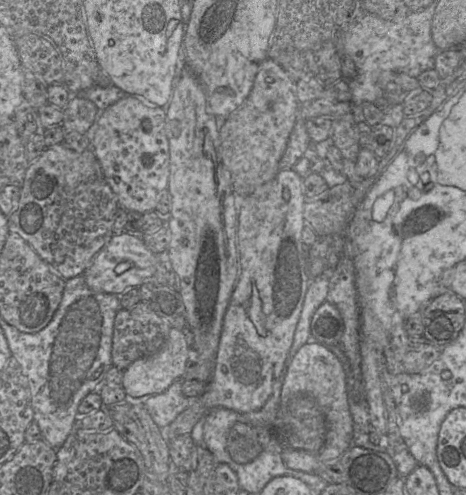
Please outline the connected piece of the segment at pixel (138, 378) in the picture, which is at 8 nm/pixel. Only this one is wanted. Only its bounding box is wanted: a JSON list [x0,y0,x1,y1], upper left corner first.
[122,328,189,399]

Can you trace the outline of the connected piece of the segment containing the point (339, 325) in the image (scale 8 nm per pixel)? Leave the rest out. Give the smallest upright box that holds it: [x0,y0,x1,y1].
[310,301,344,346]

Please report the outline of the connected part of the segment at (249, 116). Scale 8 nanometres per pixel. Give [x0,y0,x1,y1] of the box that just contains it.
[219,58,300,197]

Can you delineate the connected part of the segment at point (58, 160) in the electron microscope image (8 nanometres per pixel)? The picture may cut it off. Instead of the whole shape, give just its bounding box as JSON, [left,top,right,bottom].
[8,143,120,280]

